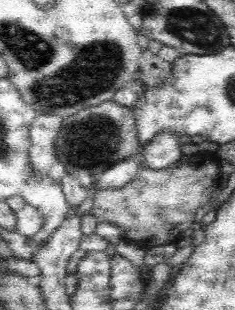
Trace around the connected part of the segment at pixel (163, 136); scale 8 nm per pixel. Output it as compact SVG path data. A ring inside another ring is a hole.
M160 131L141 145L143 164L152 169L166 169L180 159L180 135L175 131Z

